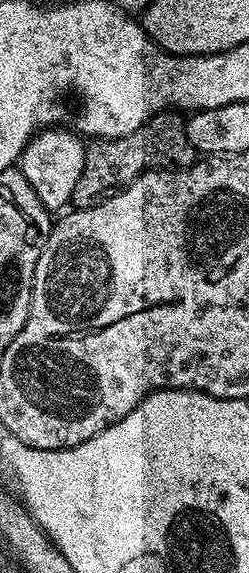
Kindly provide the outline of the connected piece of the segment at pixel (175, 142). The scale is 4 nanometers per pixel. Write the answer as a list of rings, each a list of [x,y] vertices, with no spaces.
[[[177,116],[151,118],[141,129],[131,132],[127,137],[105,140],[97,145],[101,146],[90,149],[85,155],[83,176],[79,176],[79,184],[75,184],[73,193],[74,207],[97,205],[102,198],[110,198],[117,191],[130,186],[133,179],[144,171],[185,170],[199,158],[197,151],[187,140],[184,121]]]

